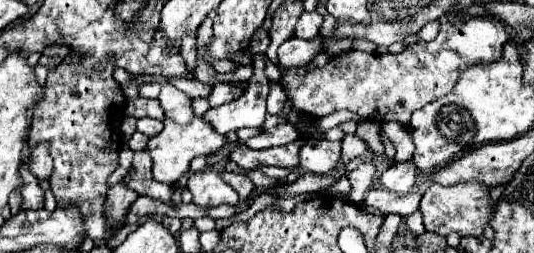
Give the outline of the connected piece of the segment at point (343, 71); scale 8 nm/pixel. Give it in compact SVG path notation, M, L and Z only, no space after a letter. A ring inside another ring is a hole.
M454 19L442 23L436 39L418 41L396 55L349 50L332 56L330 63L322 68L293 67L286 77L282 77L282 85L294 107L314 117L346 109L364 119L376 119L378 123L396 121L406 127L414 111L422 109L428 101L450 93L464 69L478 63L498 61L506 41L508 33L498 19Z

